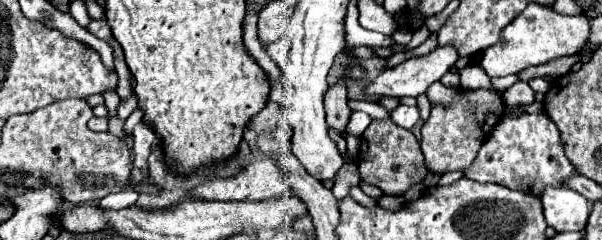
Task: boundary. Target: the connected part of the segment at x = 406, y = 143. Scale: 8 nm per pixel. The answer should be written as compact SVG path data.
M389 118L387 120L377 120L371 122L369 128L361 134L361 144L359 144L359 176L367 182L377 186L383 194L393 194L401 196L407 188L411 188L417 182L423 182L423 176L427 174L427 166L423 162L423 152L413 136L413 132L405 128L397 128Z

